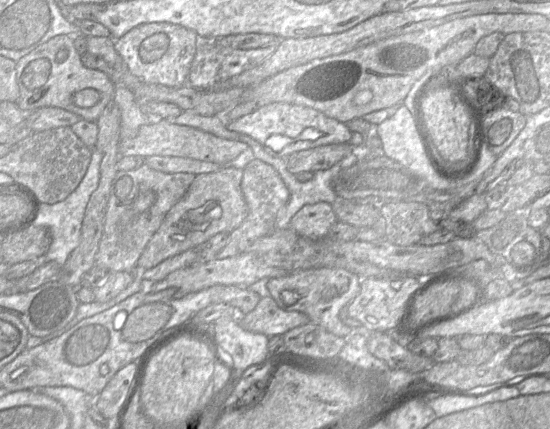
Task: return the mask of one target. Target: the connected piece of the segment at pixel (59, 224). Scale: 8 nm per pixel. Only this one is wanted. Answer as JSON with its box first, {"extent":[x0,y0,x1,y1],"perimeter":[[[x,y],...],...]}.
{"extent":[33,149,101,266],"perimeter":[[[93,149],[90,164],[78,187],[63,201],[54,204],[41,203],[38,216],[33,225],[48,228],[52,236],[51,245],[47,253],[43,256],[42,262],[54,261],[63,266],[73,250],[79,246],[85,210],[92,193],[97,189],[99,184],[101,159],[101,153]]]}

